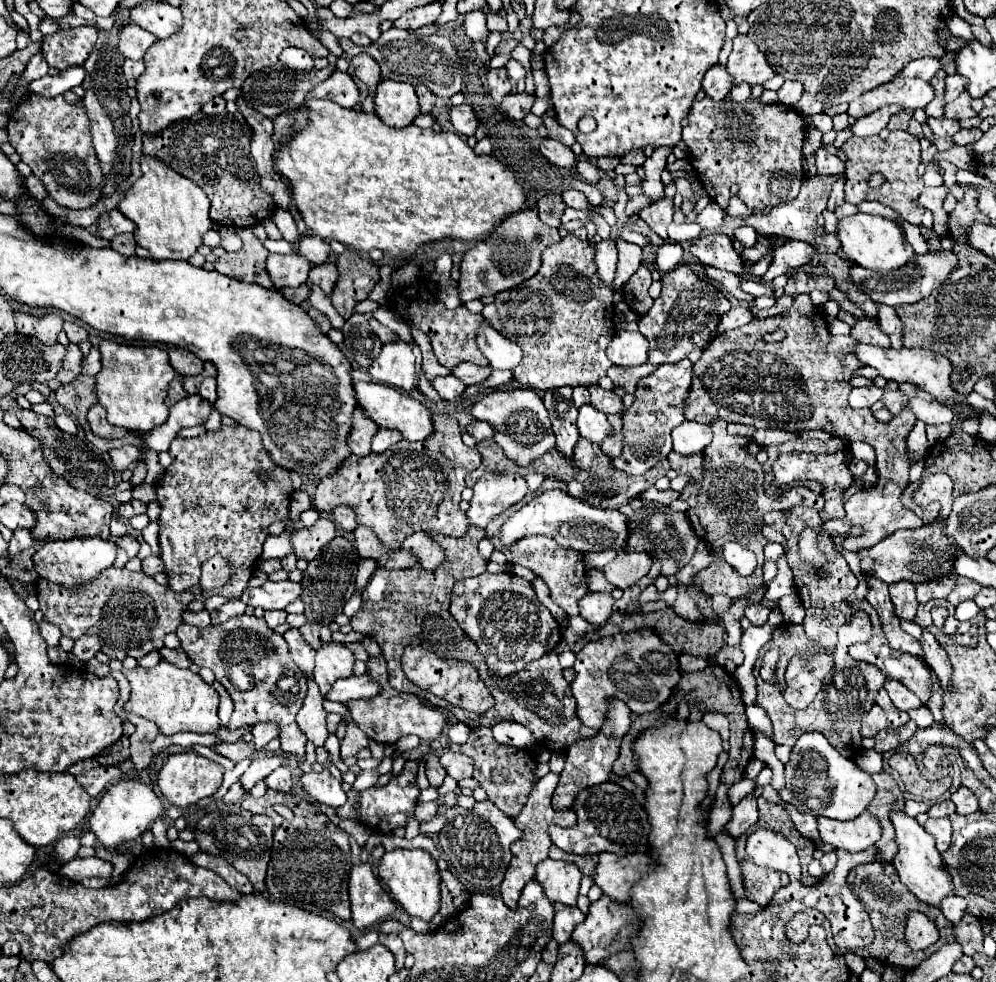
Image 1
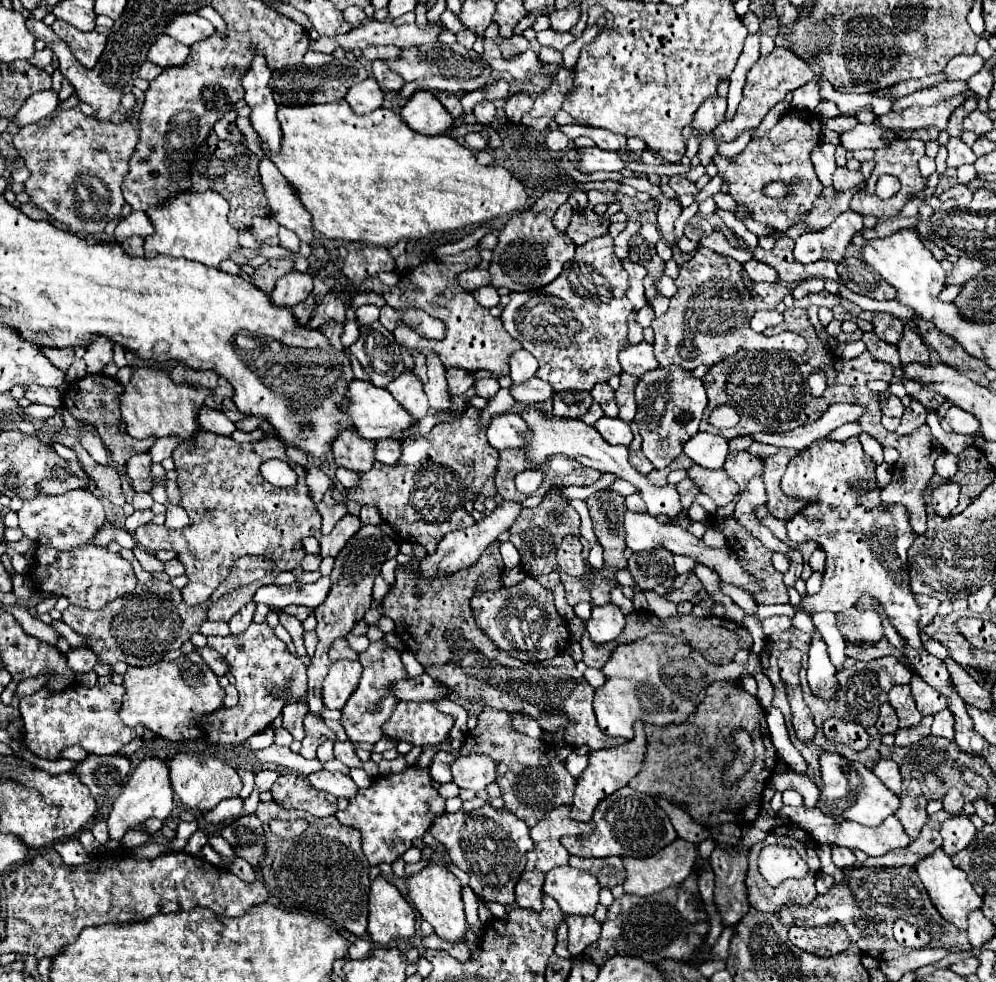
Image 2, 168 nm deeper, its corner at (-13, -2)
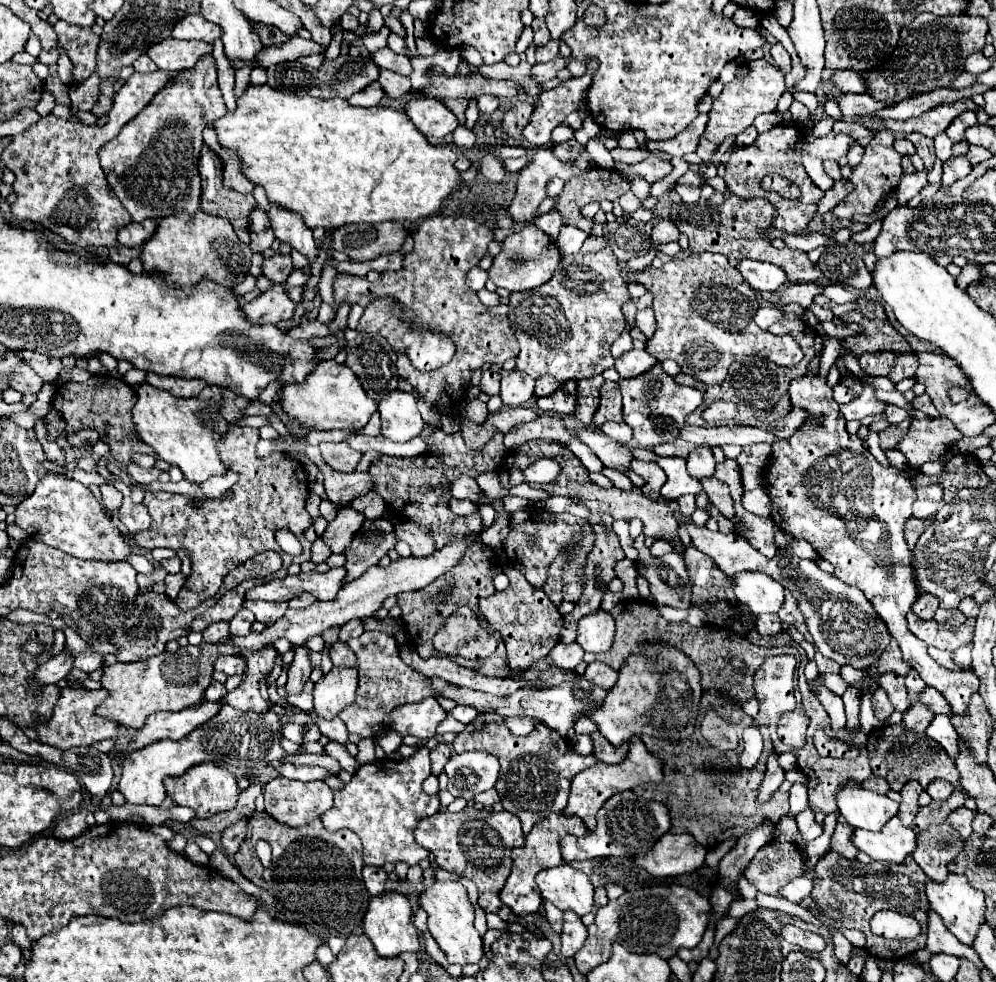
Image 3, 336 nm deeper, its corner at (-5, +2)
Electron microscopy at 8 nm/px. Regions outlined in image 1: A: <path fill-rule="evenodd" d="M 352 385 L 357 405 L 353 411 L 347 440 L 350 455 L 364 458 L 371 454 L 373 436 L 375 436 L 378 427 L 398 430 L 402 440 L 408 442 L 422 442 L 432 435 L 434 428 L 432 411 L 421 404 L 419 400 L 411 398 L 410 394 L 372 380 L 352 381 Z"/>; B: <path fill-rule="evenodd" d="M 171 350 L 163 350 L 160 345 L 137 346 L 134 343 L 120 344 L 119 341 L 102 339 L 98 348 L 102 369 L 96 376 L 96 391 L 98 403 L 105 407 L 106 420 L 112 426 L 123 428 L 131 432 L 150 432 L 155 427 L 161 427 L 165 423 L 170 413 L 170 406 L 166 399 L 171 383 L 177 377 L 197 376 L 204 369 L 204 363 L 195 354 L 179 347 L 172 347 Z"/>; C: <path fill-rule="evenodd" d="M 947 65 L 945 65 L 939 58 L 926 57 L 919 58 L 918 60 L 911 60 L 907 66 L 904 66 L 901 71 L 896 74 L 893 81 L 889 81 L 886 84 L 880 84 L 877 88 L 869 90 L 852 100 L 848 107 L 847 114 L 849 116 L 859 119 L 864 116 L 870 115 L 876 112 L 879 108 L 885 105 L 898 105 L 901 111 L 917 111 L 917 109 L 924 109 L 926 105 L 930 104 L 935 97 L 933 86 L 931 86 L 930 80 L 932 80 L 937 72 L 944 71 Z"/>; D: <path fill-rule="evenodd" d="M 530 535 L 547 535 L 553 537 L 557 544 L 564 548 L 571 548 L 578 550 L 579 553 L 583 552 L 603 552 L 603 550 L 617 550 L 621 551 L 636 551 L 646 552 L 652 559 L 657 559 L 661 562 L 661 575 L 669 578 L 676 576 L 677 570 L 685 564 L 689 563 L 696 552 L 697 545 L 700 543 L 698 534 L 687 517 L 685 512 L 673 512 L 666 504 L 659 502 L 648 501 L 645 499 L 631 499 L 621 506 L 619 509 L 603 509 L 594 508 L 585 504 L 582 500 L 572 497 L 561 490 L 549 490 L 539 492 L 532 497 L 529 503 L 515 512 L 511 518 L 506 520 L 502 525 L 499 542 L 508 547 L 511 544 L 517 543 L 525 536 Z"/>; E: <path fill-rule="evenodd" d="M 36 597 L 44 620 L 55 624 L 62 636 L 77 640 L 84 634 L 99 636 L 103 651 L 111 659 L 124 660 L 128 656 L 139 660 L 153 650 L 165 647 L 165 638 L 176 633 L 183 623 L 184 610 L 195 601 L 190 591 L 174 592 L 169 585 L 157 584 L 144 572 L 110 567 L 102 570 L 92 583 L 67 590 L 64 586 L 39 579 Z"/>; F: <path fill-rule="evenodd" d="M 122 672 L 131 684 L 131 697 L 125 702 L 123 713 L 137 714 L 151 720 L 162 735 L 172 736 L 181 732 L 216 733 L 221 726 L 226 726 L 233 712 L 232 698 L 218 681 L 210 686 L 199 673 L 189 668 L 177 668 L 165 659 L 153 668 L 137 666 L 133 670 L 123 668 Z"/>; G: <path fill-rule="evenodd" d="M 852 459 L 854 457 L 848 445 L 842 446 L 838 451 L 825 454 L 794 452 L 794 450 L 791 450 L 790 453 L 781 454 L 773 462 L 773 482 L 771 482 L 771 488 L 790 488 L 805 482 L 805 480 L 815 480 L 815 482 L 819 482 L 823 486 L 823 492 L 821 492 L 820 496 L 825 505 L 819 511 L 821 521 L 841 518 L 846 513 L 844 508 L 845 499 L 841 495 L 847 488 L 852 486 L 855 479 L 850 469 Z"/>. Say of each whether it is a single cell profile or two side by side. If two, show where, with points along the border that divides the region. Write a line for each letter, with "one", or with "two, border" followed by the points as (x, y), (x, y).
A: two, border (356, 407), (358, 406), (377, 427)
B: two, border (167, 351), (168, 361), (178, 376)
C: two, border (896, 77), (920, 78), (929, 81)
D: two, border (618, 511), (627, 517), (629, 526), (629, 537), (625, 542), (625, 549)
E: one
F: two, border (212, 685), (218, 693), (217, 715), (222, 725)
G: one

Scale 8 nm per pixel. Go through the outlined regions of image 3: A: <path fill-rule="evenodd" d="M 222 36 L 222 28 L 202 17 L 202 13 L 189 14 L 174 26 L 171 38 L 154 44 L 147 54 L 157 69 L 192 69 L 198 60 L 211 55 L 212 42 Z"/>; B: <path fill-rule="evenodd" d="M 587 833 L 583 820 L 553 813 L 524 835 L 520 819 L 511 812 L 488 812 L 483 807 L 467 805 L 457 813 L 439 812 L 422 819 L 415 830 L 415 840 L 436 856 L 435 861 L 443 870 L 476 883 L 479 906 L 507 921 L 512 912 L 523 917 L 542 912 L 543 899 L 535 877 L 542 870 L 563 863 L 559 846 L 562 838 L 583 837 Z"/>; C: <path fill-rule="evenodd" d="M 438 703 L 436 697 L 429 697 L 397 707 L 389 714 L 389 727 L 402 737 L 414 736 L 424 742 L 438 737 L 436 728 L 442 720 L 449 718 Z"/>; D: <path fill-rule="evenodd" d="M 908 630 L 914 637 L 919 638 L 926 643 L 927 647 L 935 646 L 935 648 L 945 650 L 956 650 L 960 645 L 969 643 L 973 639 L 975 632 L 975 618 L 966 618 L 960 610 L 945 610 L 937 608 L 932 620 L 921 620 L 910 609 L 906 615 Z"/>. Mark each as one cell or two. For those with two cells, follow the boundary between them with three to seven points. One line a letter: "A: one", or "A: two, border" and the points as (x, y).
A: two, border (171, 37), (195, 39), (211, 43)
B: two, border (525, 835), (524, 844), (511, 854), (509, 874), (498, 893), (499, 898), (512, 911)
C: one
D: two, border (933, 619), (942, 623), (951, 631), (956, 631), (967, 619)

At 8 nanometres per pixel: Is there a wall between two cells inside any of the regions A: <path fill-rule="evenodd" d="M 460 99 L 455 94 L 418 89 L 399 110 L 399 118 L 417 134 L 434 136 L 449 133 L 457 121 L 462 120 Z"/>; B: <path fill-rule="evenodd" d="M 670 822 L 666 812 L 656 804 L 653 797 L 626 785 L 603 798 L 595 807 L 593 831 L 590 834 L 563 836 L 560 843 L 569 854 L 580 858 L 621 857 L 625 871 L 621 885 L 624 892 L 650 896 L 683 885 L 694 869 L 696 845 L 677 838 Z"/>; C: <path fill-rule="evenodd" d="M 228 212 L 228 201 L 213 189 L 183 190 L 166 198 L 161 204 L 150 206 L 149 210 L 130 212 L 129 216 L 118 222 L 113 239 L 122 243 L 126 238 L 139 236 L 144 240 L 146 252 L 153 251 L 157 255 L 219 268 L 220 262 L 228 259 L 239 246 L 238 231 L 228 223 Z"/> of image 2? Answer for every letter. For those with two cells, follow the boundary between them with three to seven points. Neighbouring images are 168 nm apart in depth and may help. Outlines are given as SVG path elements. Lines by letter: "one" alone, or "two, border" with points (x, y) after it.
A: two, border (435, 93), (439, 103), (456, 121)
B: two, border (677, 839), (645, 857), (632, 855), (621, 857)
C: two, border (145, 211), (144, 213), (153, 228), (153, 232), (142, 238)

